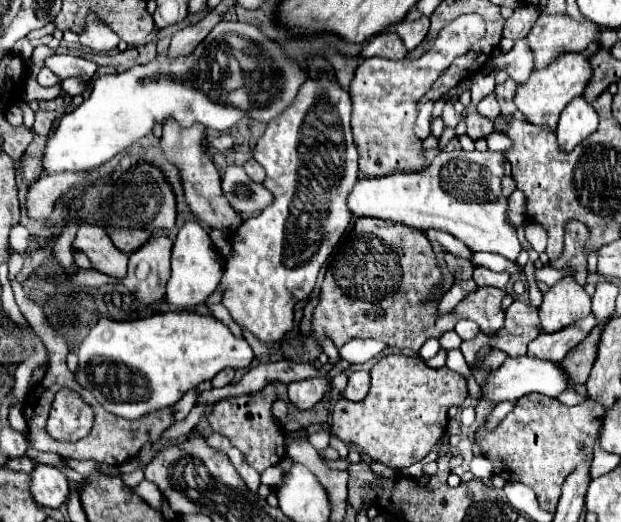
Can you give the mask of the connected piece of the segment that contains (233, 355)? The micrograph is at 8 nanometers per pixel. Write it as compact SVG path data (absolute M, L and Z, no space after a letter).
M169 311L133 321L113 321L101 317L79 347L77 381L81 387L89 387L93 393L99 393L97 401L107 411L125 419L139 419L149 411L171 407L189 389L197 387L203 381L211 381L219 371L227 367L245 369L251 365L251 361L253 351L249 343L243 337L235 337L225 323L211 315L199 315L193 311Z

